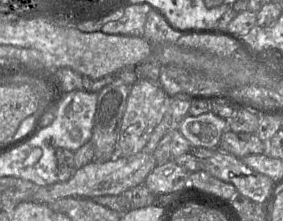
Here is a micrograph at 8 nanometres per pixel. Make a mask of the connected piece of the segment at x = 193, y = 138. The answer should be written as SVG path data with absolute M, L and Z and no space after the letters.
M208 112L196 117L186 116L175 126L192 147L217 149L228 122Z

